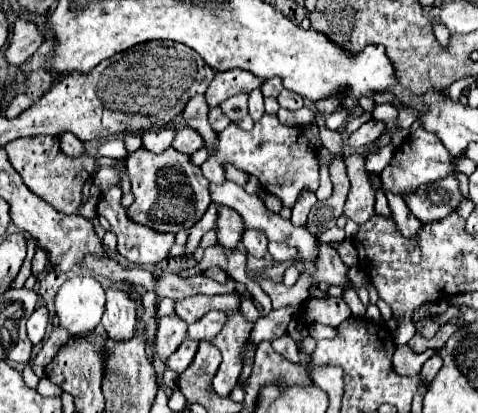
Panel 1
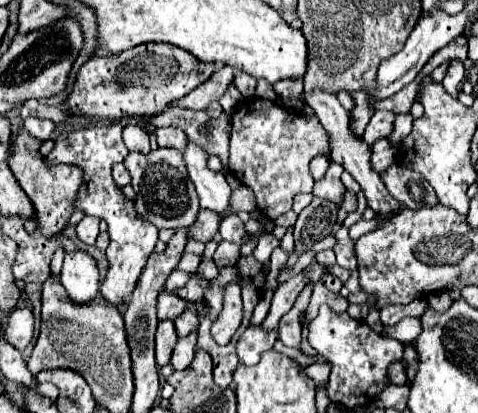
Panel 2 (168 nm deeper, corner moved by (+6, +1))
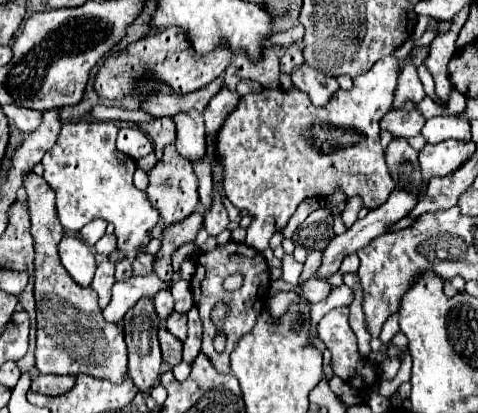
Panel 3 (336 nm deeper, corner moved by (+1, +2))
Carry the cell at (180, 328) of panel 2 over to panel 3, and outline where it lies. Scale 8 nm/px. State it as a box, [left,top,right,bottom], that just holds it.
[165,311,187,339]

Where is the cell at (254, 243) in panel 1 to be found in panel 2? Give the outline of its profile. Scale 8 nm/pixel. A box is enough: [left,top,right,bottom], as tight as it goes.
[218,214,248,246]

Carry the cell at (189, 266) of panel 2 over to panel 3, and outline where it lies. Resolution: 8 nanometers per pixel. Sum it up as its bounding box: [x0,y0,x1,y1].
[103,272,180,323]

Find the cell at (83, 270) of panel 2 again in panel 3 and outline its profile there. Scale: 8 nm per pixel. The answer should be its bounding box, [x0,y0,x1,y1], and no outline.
[59,237,97,287]

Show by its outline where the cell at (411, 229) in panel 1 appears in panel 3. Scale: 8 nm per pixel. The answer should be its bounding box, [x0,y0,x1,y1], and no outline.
[291,65,339,107]

